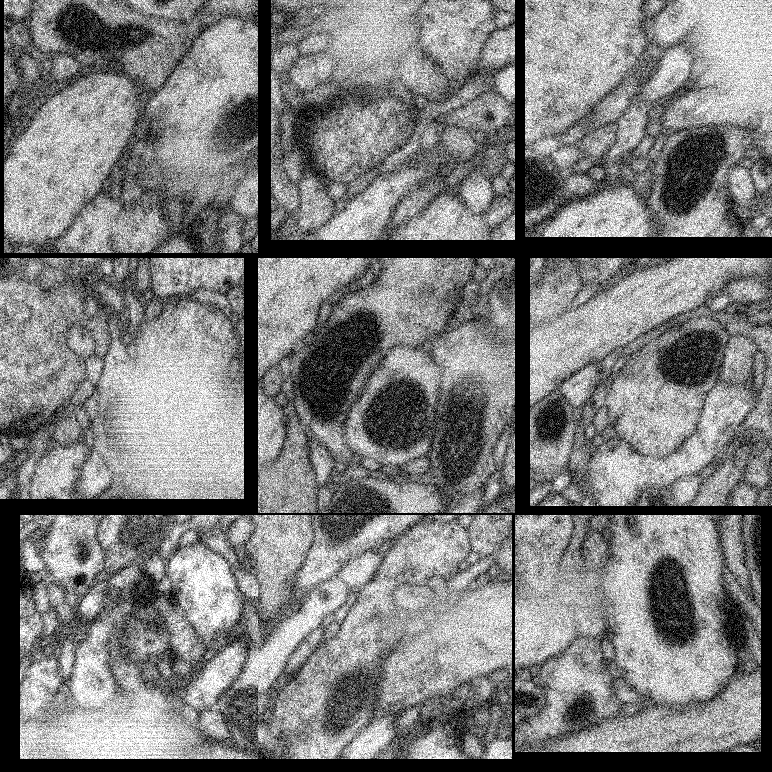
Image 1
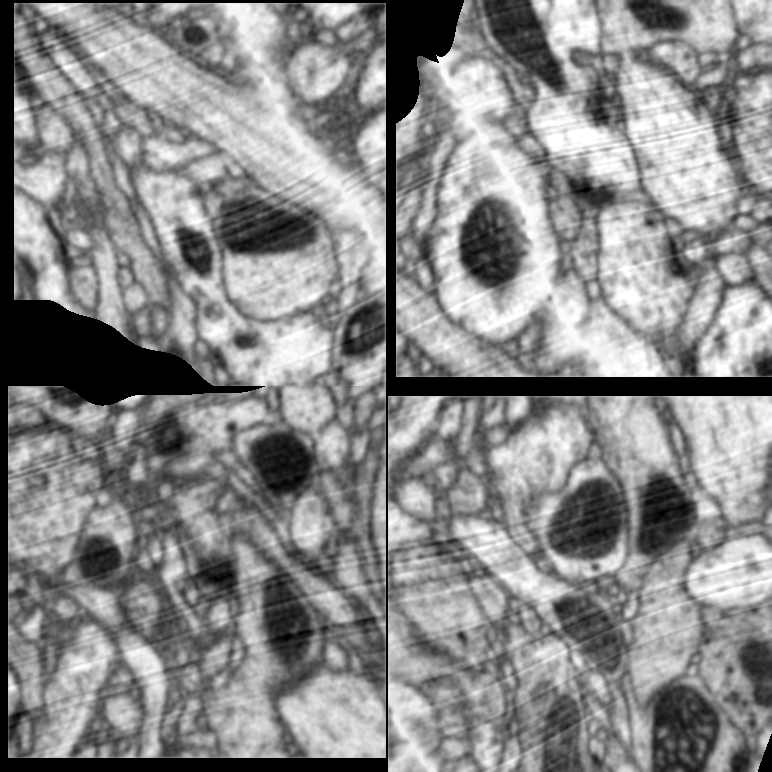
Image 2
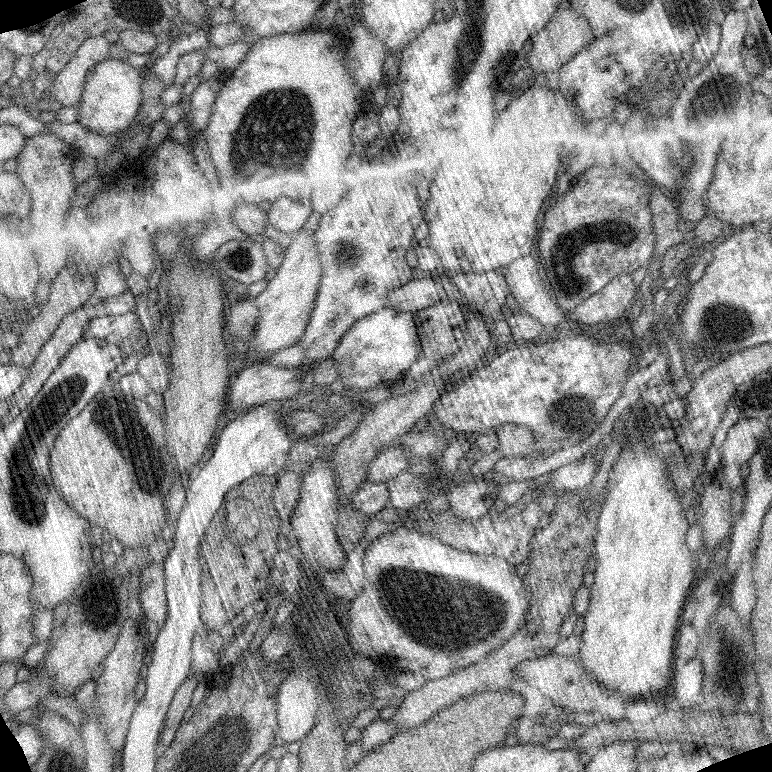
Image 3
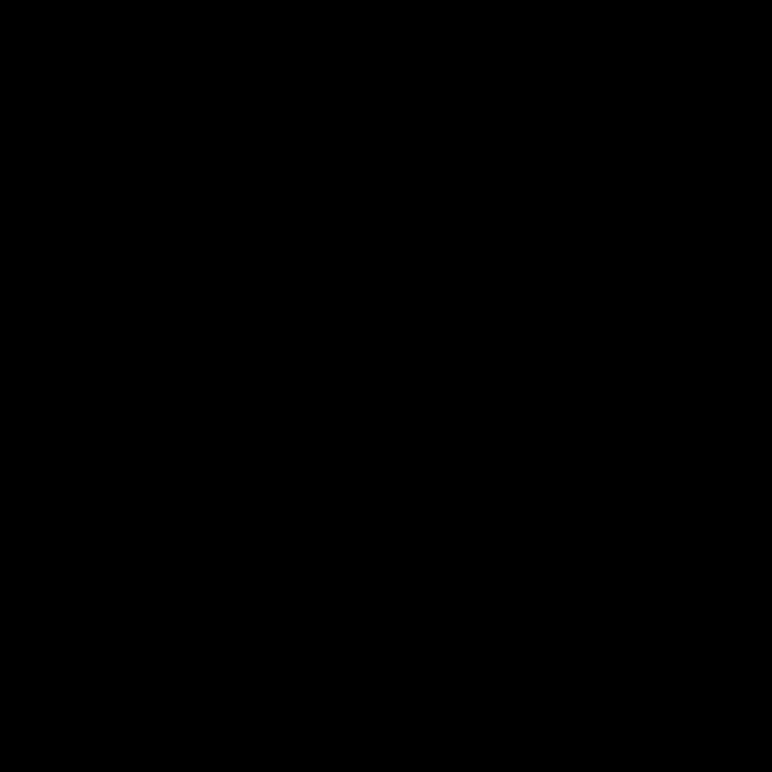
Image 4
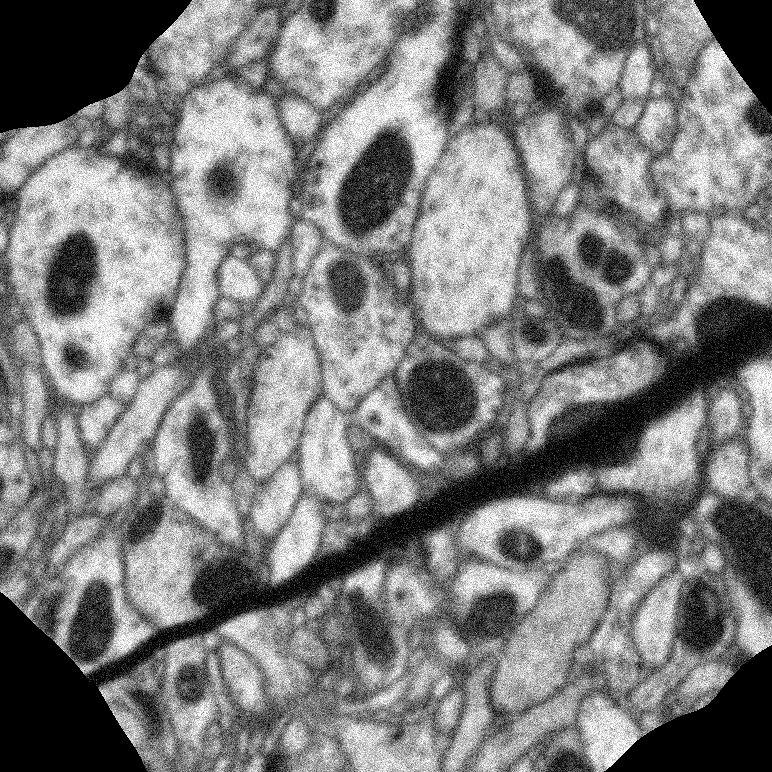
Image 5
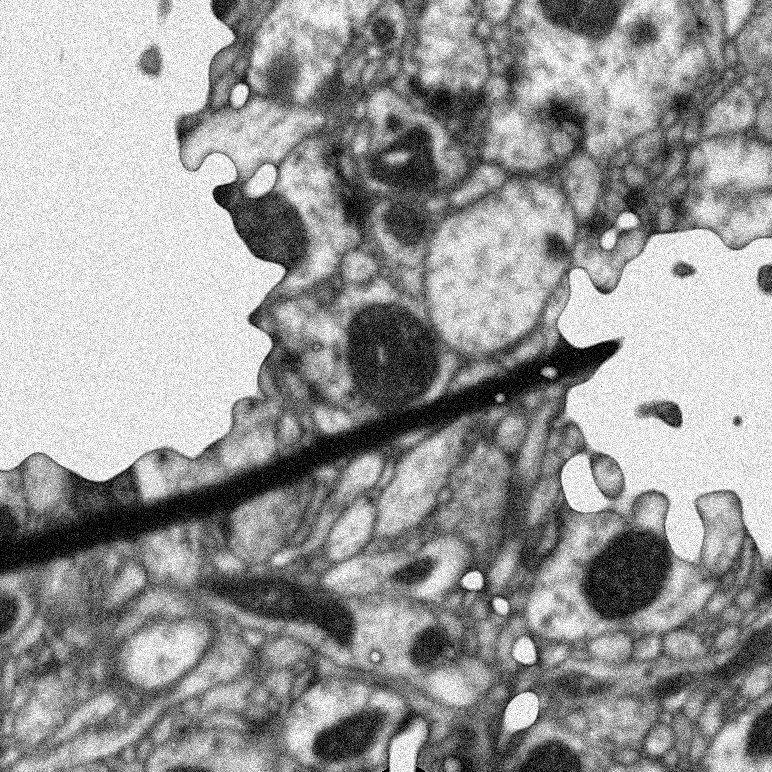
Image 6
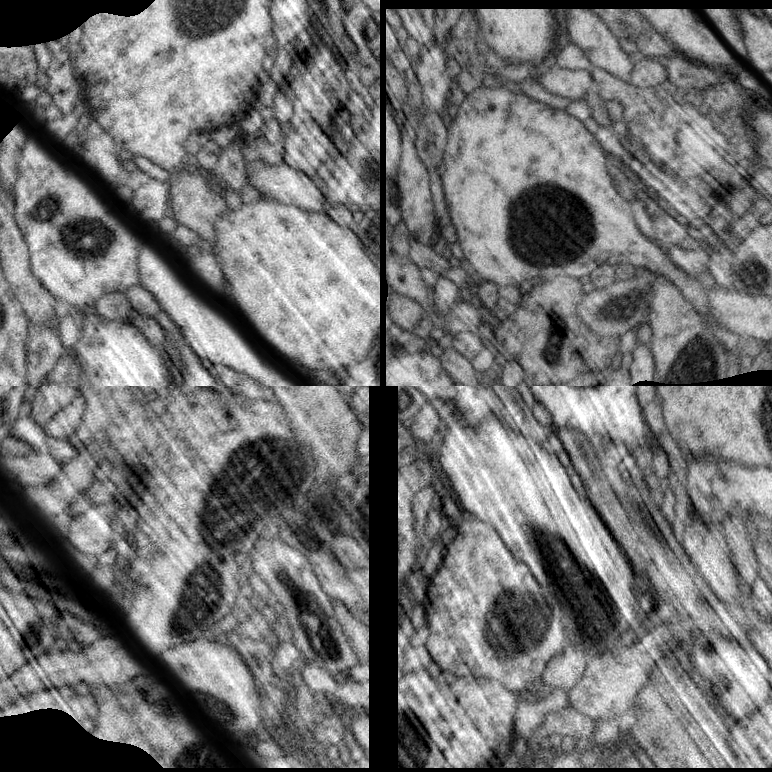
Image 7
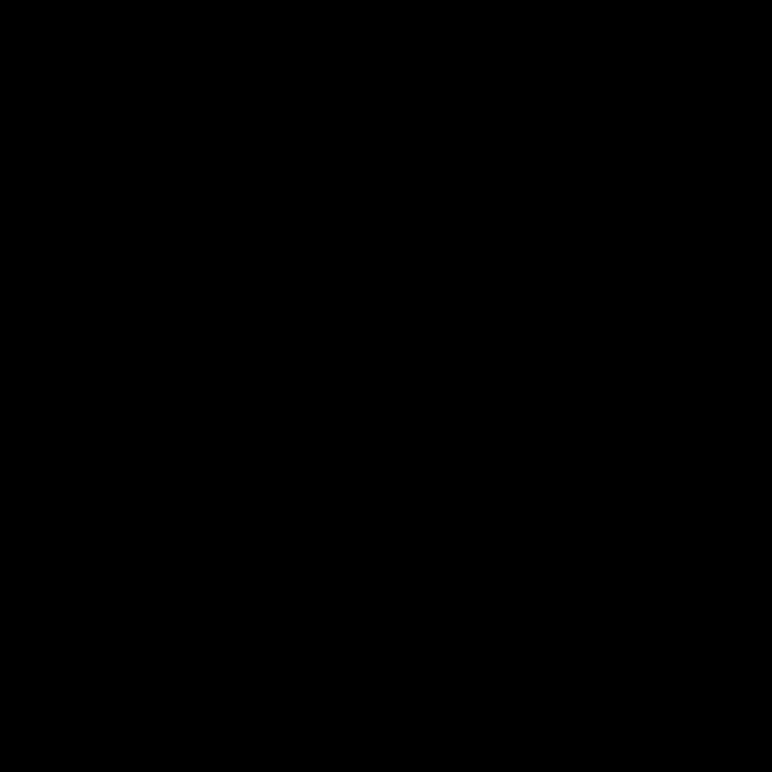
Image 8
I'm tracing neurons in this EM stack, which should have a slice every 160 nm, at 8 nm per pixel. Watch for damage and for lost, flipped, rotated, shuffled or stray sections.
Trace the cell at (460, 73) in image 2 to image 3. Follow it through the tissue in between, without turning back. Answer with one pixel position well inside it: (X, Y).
(397, 4)

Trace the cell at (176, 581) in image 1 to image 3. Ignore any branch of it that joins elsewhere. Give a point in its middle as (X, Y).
(377, 347)

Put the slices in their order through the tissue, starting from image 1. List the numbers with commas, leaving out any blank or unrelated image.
1, 2, 3, 5, 6, 7

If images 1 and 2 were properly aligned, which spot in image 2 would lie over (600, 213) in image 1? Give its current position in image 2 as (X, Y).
(370, 730)

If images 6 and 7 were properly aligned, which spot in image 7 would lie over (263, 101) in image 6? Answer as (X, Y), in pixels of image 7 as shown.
(516, 469)

